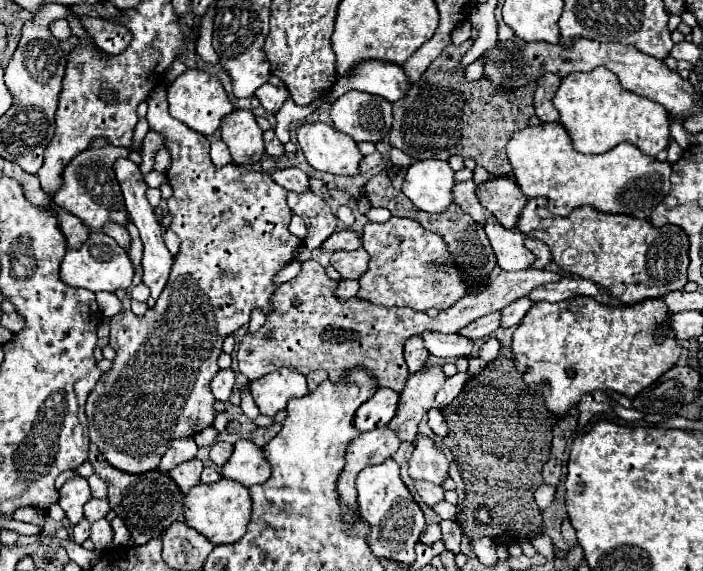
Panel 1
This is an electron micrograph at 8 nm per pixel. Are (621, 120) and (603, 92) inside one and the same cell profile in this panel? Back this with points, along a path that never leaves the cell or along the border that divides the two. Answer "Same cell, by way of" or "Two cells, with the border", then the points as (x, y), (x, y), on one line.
Same cell, by way of (621, 102)

